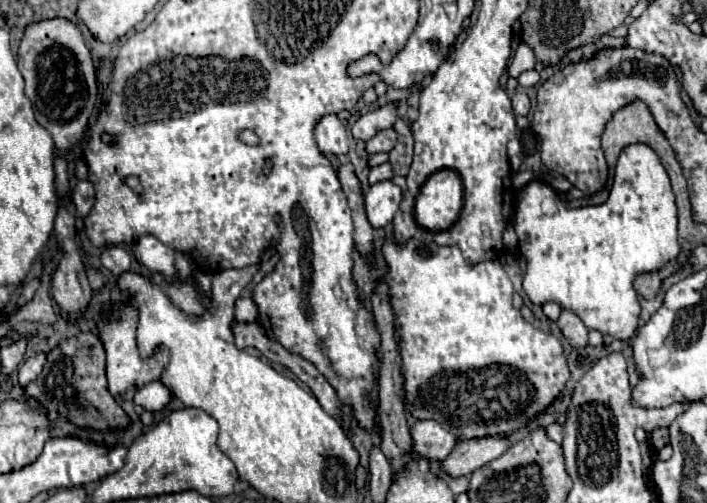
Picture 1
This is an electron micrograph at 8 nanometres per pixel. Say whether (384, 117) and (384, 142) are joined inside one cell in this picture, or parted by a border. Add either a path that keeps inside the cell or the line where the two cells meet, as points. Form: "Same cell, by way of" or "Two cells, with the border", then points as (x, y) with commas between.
Two cells, with the border (366, 143), (379, 130), (393, 127)

